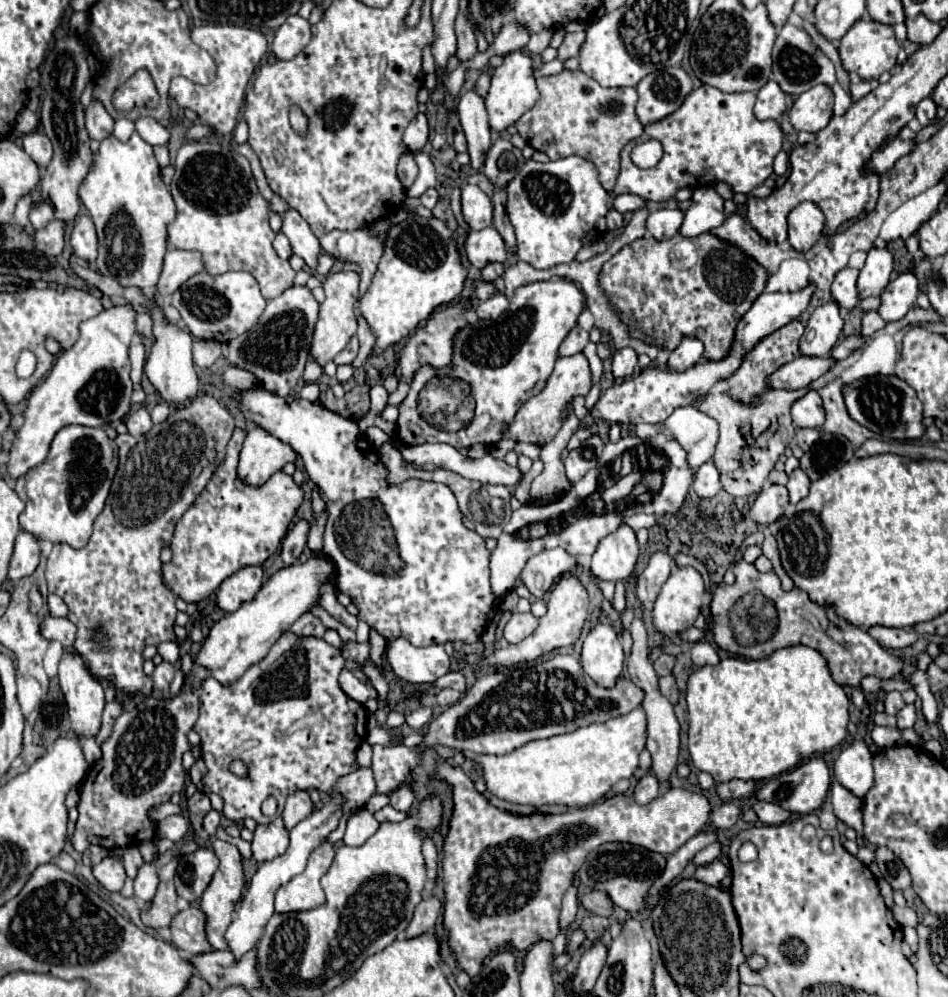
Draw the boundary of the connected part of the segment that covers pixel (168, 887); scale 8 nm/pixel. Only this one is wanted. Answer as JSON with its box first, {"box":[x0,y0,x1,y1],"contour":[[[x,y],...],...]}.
{"box":[142,856,182,928],"contour":[[[182,856],[172,858],[164,868],[158,870],[158,892],[154,896],[154,900],[150,900],[144,908],[142,908],[142,922],[150,928],[162,928],[162,926],[170,926],[174,914],[178,914],[176,908],[176,888],[174,888],[174,872],[176,866],[180,862]]]}

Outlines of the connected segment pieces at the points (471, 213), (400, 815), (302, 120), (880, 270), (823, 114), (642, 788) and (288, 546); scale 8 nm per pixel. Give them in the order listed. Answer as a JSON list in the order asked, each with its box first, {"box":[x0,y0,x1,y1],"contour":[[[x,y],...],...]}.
[{"box":[462,184,492,230],"contour":[[[474,184],[462,188],[462,212],[472,230],[492,226],[492,200]]]},{"box":[374,806,408,822],"contour":[[[384,806],[384,808],[380,808],[374,816],[376,816],[378,822],[402,822],[404,818],[408,818],[408,814],[404,814],[404,812],[396,812],[392,806]]]},{"box":[290,106,308,134],"contour":[[[292,106],[292,110],[290,110],[290,124],[292,124],[292,128],[298,134],[306,134],[306,130],[308,130],[308,118],[300,110],[300,106]]]},{"box":[856,248,894,298],"contour":[[[872,248],[868,252],[868,260],[866,260],[864,268],[860,270],[860,276],[858,276],[858,282],[856,282],[860,298],[882,294],[882,290],[890,282],[892,262],[894,262],[894,258],[888,250]]]},{"box":[788,84,834,132],"contour":[[[818,84],[794,100],[788,112],[790,124],[794,126],[796,132],[800,130],[818,132],[826,128],[826,124],[830,122],[832,106],[834,106],[832,90],[824,84]]]},{"box":[634,774,660,804],"contour":[[[646,774],[640,778],[640,782],[634,788],[634,800],[638,804],[648,804],[658,796],[658,792],[660,792],[658,778],[654,774]]]},{"box":[280,520,308,566],"contour":[[[300,520],[292,526],[292,530],[286,534],[286,538],[282,540],[282,552],[280,552],[280,558],[286,566],[294,564],[298,560],[298,556],[302,554],[304,546],[306,546],[306,540],[308,540],[308,522],[306,520]]]}]

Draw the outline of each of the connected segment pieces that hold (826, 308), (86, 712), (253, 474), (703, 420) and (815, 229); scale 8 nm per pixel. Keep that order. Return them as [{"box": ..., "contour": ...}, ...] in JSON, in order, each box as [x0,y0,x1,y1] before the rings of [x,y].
[{"box":[800,302,844,356],"contour":[[[834,302],[818,306],[800,338],[800,356],[828,356],[832,346],[838,342],[842,326],[844,320]]]},{"box":[58,652,104,738],"contour":[[[64,652],[62,660],[60,660],[60,670],[58,670],[58,678],[60,678],[60,688],[62,694],[66,698],[66,706],[68,706],[68,716],[70,716],[70,730],[74,736],[78,738],[90,738],[96,736],[100,730],[100,718],[102,718],[102,710],[104,710],[104,688],[102,684],[90,676],[88,666],[84,664],[84,660],[74,654],[74,652]]]},{"box":[238,426,298,486],"contour":[[[256,426],[248,432],[238,464],[238,476],[246,484],[262,486],[272,474],[280,472],[284,464],[296,462],[298,454],[290,444],[284,444],[264,428]]]},{"box":[664,406,718,470],"contour":[[[682,406],[664,422],[666,432],[680,442],[688,454],[688,464],[698,470],[704,462],[712,460],[718,442],[718,424],[694,406]]]},{"box":[788,202,824,252],"contour":[[[802,202],[788,216],[790,244],[796,252],[808,252],[820,238],[824,226],[824,214],[814,202]]]}]

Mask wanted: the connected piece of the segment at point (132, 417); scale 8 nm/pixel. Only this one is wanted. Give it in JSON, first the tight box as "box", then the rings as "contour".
{"box":[126,408,152,436],"contour":[[[134,408],[128,416],[126,416],[126,426],[128,426],[128,432],[132,436],[142,436],[146,434],[150,428],[152,428],[152,420],[150,420],[150,414],[146,408]]]}

